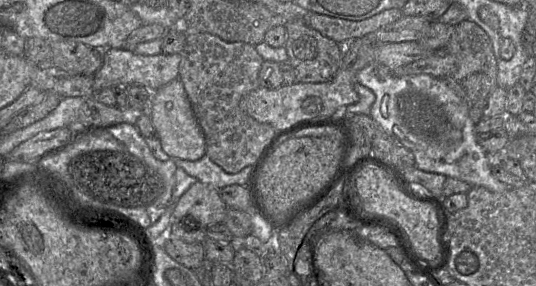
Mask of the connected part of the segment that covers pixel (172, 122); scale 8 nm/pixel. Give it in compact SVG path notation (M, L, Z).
M175 79L152 93L148 114L157 131L162 149L170 158L196 161L206 155L204 133L180 79Z

